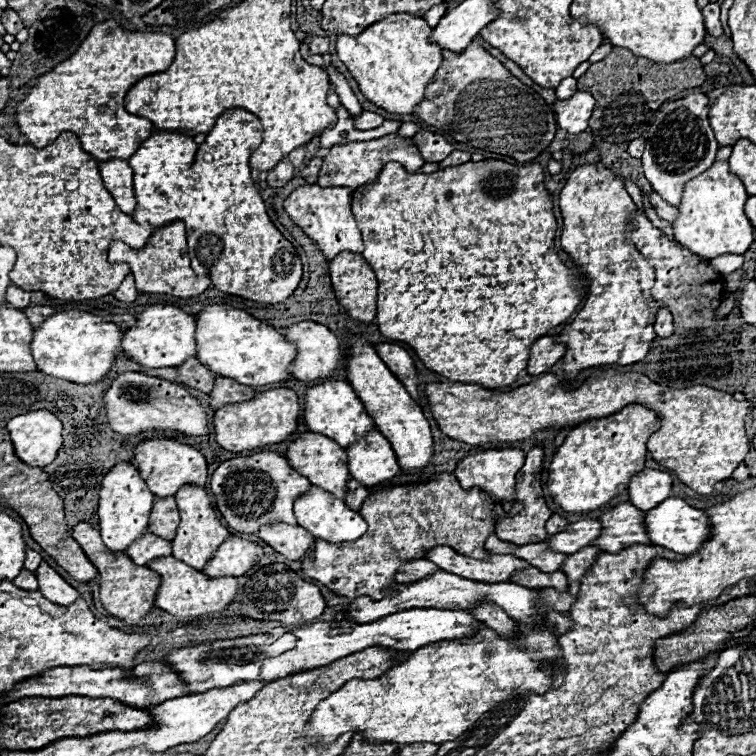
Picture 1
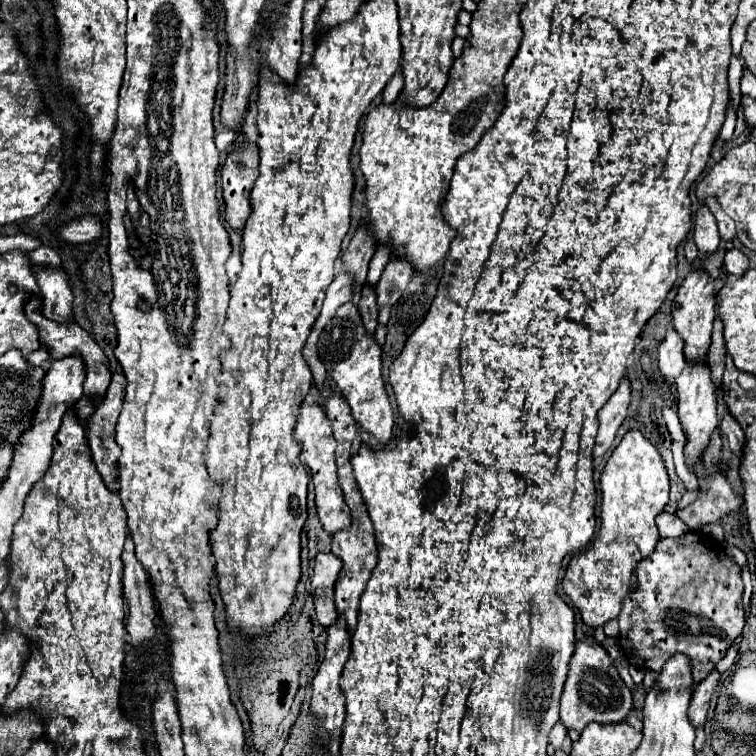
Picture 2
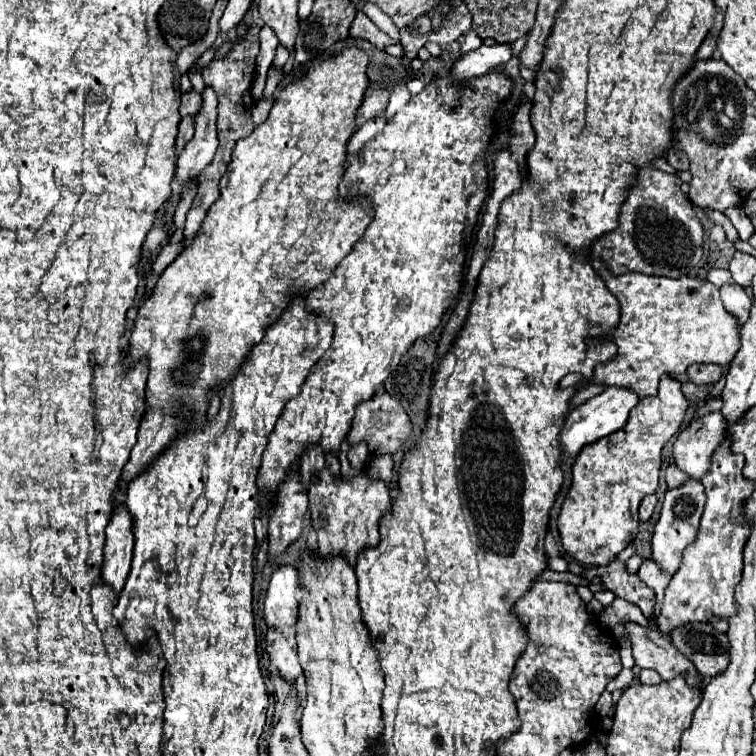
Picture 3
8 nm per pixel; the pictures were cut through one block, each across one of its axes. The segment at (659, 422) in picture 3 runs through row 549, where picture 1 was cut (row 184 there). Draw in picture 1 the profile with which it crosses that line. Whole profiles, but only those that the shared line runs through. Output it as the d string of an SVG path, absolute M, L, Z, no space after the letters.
M582 164L578 166L570 178L566 180L560 192L560 212L564 220L562 228L562 250L566 250L578 266L578 272L588 282L588 296L582 310L576 314L572 324L566 326L566 346L568 352L564 356L564 372L566 380L574 380L576 374L590 366L604 366L604 364L634 364L644 360L650 350L652 340L656 338L654 332L654 316L658 312L652 300L652 286L654 286L654 268L640 256L640 252L628 244L630 234L630 218L636 216L636 204L632 196L624 188L624 178L614 170L606 168L604 164Z

